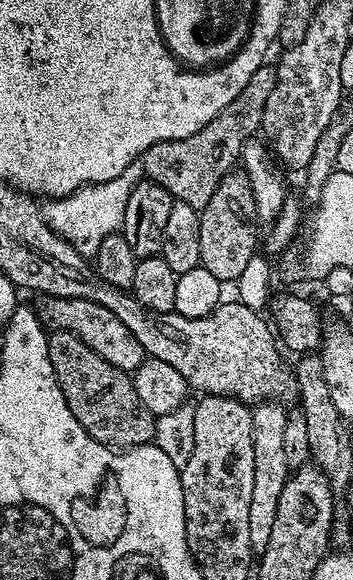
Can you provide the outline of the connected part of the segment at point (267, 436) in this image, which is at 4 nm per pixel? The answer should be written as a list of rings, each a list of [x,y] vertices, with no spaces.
[[[261,402],[252,409],[253,429],[251,443],[255,449],[255,487],[251,489],[251,546],[254,553],[260,554],[271,538],[271,525],[275,522],[275,510],[279,506],[279,494],[291,475],[287,466],[287,454],[284,447],[284,436],[287,431],[289,412],[281,402]]]

